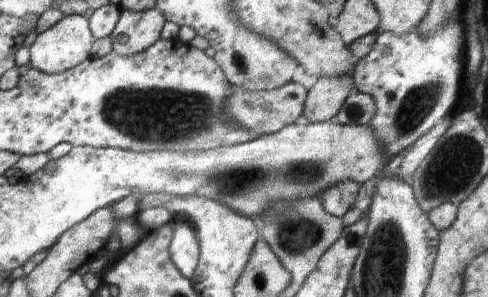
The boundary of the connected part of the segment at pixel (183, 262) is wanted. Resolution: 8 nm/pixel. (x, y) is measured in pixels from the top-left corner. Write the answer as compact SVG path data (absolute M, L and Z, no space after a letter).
M172 222L174 227L173 241L170 243L170 256L188 280L193 277L201 257L201 245L197 231L188 222Z

